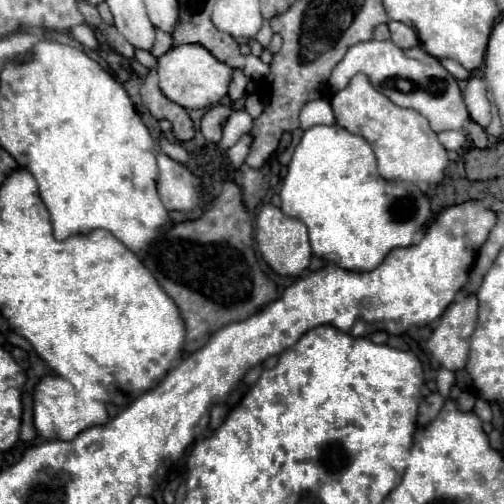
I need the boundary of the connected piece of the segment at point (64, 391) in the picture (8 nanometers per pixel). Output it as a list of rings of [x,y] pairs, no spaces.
[[[57,374],[45,376],[37,384],[33,398],[35,398],[35,416],[33,416],[35,428],[47,440],[73,440],[79,432],[83,432],[91,426],[97,426],[97,424],[105,424],[109,420],[109,414],[107,414],[107,408],[103,402],[87,404],[87,402],[79,400],[71,382],[67,382],[65,378],[57,376]]]

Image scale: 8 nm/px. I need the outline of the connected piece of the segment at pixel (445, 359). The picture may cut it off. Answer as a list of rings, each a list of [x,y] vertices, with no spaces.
[[[477,298],[453,302],[439,320],[439,326],[429,338],[429,350],[439,364],[451,372],[465,368],[469,356],[469,336],[477,324]]]

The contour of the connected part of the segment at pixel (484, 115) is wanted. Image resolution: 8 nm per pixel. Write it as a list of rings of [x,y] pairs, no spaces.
[[[471,78],[463,96],[465,96],[465,106],[471,114],[471,118],[481,126],[489,126],[489,122],[491,122],[491,102],[487,98],[485,80],[483,78]]]

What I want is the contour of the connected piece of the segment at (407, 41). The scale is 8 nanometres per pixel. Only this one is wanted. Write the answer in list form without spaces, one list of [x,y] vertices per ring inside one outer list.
[[[389,22],[389,30],[391,30],[391,40],[399,46],[399,48],[411,48],[411,46],[419,46],[419,38],[415,34],[415,30],[403,22]]]

